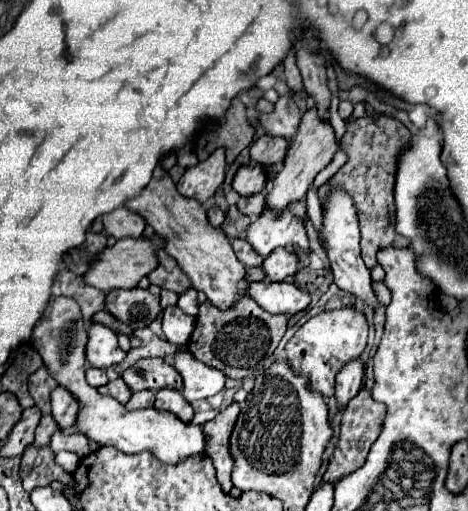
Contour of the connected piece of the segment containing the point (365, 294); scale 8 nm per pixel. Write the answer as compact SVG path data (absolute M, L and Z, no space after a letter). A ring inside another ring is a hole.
M337 190L331 192L329 204L323 208L323 230L321 230L325 242L327 242L327 256L331 260L333 266L333 278L335 284L345 290L351 292L357 300L365 302L367 306L371 306L373 310L377 310L381 304L377 300L377 294L373 290L373 280L371 280L371 272L369 268L363 264L361 254L359 254L359 222L357 222L357 208L355 202L349 200L349 196L345 196L345 192Z

